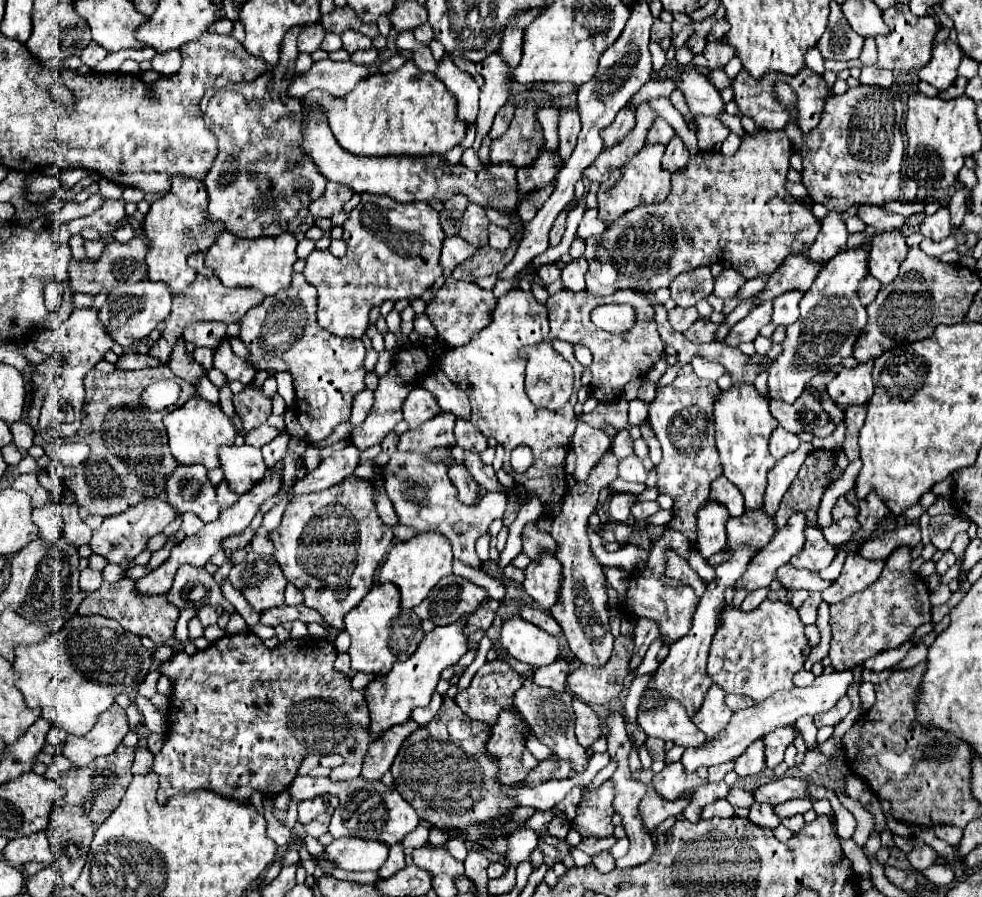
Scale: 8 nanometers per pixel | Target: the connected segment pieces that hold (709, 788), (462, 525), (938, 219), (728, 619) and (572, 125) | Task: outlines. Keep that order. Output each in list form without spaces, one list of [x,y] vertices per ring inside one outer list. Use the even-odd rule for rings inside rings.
[[[724,781],[700,785],[700,787],[696,789],[694,797],[692,797],[692,803],[682,811],[684,817],[686,817],[688,821],[696,821],[696,813],[698,813],[704,805],[708,805],[708,803],[712,803],[712,801],[716,801],[716,799],[726,798],[728,789],[730,789],[730,787],[728,787]]]
[[[394,451],[382,473],[386,495],[390,497],[402,525],[444,535],[452,545],[454,557],[478,569],[480,559],[476,555],[474,543],[478,541],[478,537],[486,535],[488,525],[496,519],[496,513],[506,511],[508,497],[504,493],[490,493],[484,497],[484,507],[464,505],[456,497],[456,487],[446,477],[446,463],[428,463],[426,457],[428,455],[406,455],[402,451]]]
[[[942,207],[938,213],[934,215],[928,215],[920,227],[920,233],[926,237],[926,239],[932,239],[932,241],[942,241],[946,239],[952,231],[950,231],[950,213],[946,207]]]
[[[762,601],[754,611],[726,607],[722,627],[716,631],[710,646],[708,671],[714,683],[726,693],[748,695],[754,701],[764,701],[774,691],[792,689],[792,675],[804,667],[802,649],[808,645],[804,623],[794,617],[794,607],[782,601]]]
[[[560,111],[560,123],[558,123],[558,137],[560,137],[560,159],[566,161],[574,147],[576,147],[576,137],[580,131],[578,123],[578,111]]]

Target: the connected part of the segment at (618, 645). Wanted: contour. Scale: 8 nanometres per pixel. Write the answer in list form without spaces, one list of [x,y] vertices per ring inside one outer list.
[[[620,635],[614,641],[610,663],[606,663],[602,671],[580,665],[570,673],[568,689],[588,705],[608,705],[616,701],[630,677],[630,651],[634,651],[634,639],[630,635]]]

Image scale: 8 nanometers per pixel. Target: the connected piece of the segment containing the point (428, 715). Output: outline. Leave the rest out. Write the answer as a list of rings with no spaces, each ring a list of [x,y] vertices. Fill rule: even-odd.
[[[434,693],[434,697],[432,697],[432,701],[430,701],[428,707],[420,707],[420,709],[414,709],[414,711],[412,711],[412,719],[414,719],[420,727],[424,727],[424,725],[428,725],[428,723],[438,715],[440,705],[442,705],[442,697],[440,697],[438,693]]]

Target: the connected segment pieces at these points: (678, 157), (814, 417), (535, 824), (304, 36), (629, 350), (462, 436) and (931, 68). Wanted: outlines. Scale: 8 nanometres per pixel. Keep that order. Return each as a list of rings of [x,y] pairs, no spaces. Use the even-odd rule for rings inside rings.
[[[674,135],[674,139],[668,143],[666,153],[662,157],[662,169],[666,169],[668,173],[674,175],[674,173],[686,169],[688,167],[688,161],[690,161],[688,149],[684,147],[682,139],[678,135]]]
[[[802,393],[792,405],[770,401],[770,413],[784,429],[790,429],[792,433],[812,431],[830,421],[828,413],[822,409],[822,403],[808,393]]]
[[[551,810],[548,811],[536,811],[535,814],[526,821],[526,825],[521,829],[532,829],[537,831],[541,828],[547,827],[552,819],[554,818],[554,813]]]
[[[314,23],[310,27],[304,27],[298,35],[298,51],[304,51],[304,53],[314,53],[322,39],[326,35],[326,29],[320,25],[320,23]]]
[[[558,291],[556,295],[552,295],[548,299],[546,309],[548,309],[548,319],[550,319],[550,341],[566,339],[568,343],[586,345],[592,351],[592,355],[594,355],[594,363],[590,365],[590,371],[594,375],[592,393],[600,403],[606,403],[608,399],[614,399],[616,395],[620,395],[626,383],[642,377],[644,367],[652,367],[664,353],[664,343],[662,343],[656,323],[652,319],[654,309],[648,303],[648,299],[644,297],[644,293],[616,291],[610,297],[594,297],[588,291],[580,291],[578,295],[570,295],[568,291]],[[606,303],[630,303],[636,309],[638,321],[630,333],[612,335],[612,333],[606,333],[606,331],[594,327],[594,323],[590,321],[590,313],[598,305],[606,305]]]
[[[458,419],[454,435],[456,435],[456,445],[462,447],[464,451],[482,453],[488,447],[486,437],[482,435],[482,431],[476,425],[472,425],[470,421],[466,421],[466,419]]]
[[[948,41],[948,43],[936,45],[932,61],[918,71],[918,79],[930,83],[938,91],[944,91],[958,77],[956,71],[958,71],[960,59],[962,59],[962,53],[960,53],[960,49],[958,49],[956,43]]]

